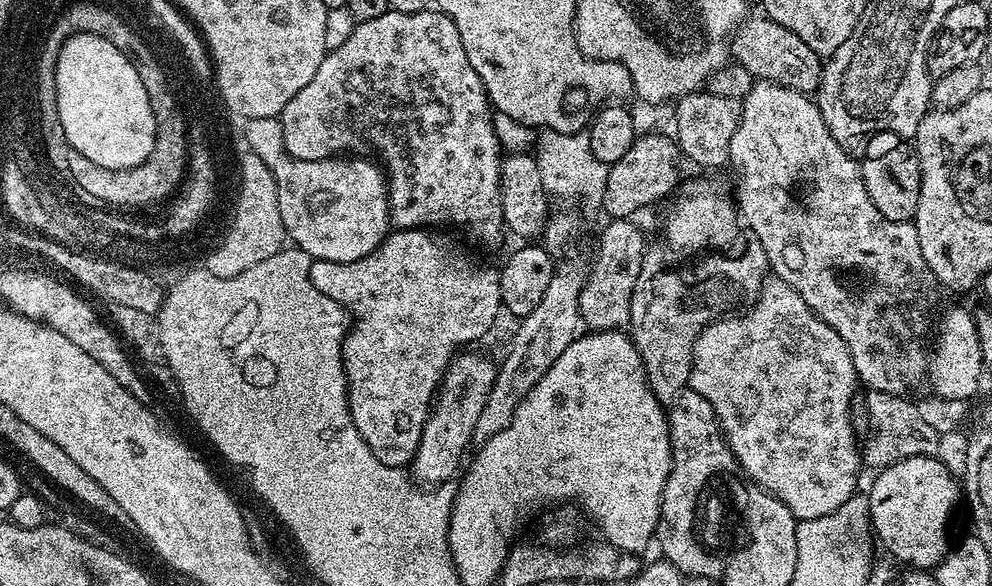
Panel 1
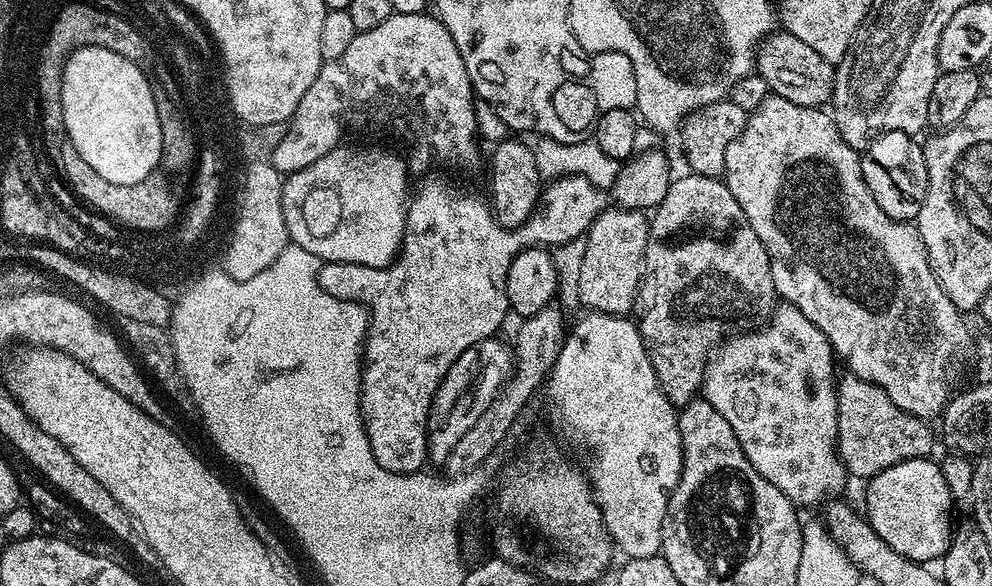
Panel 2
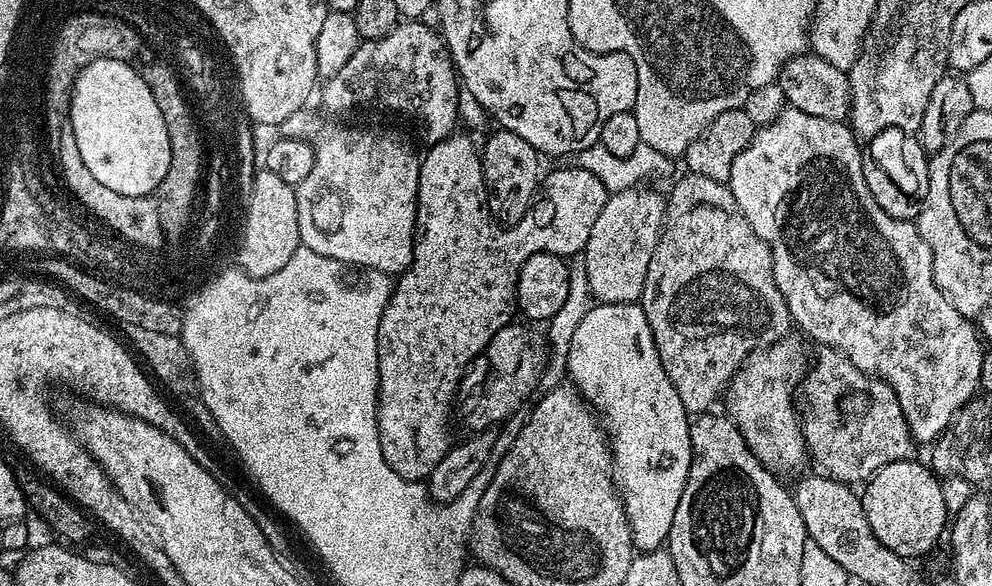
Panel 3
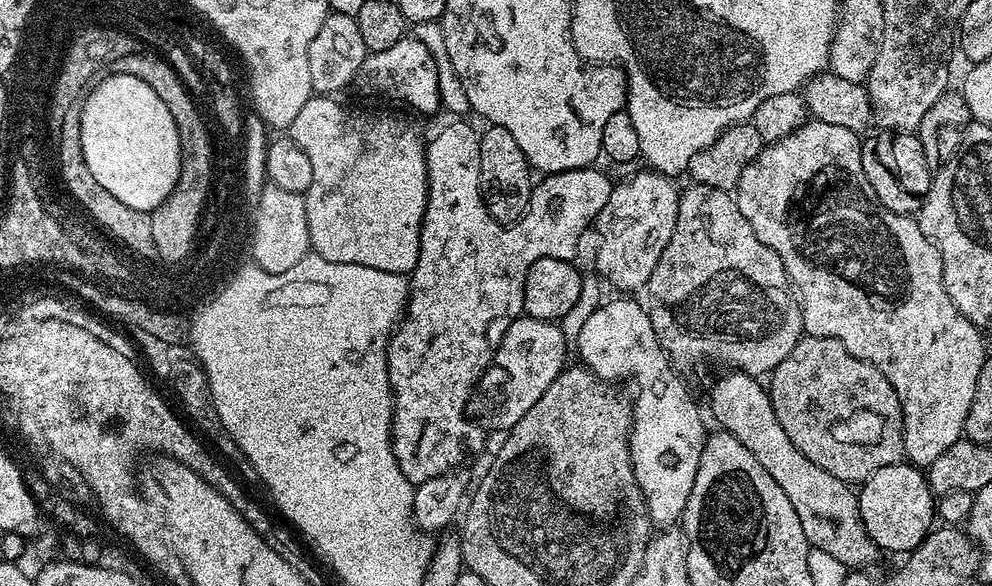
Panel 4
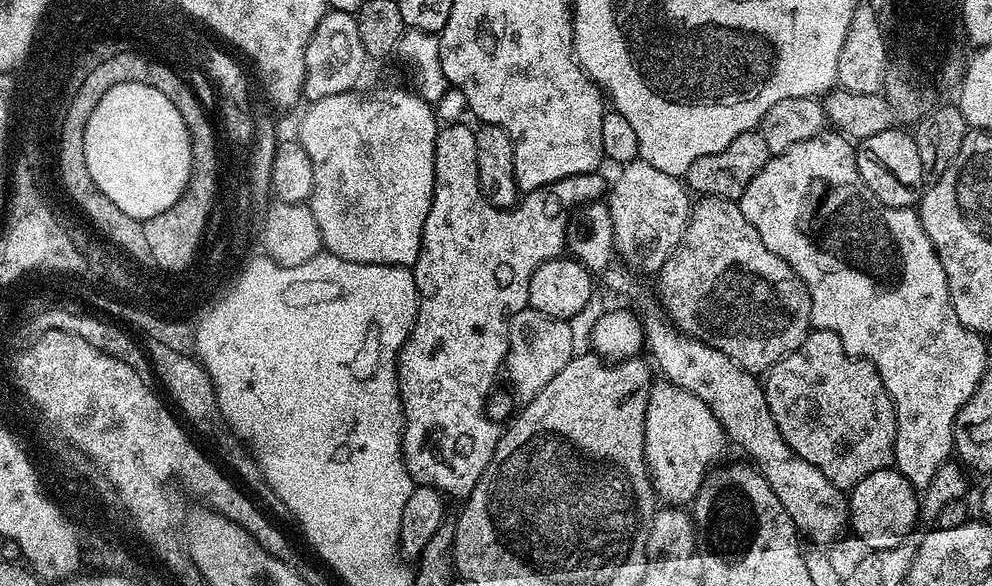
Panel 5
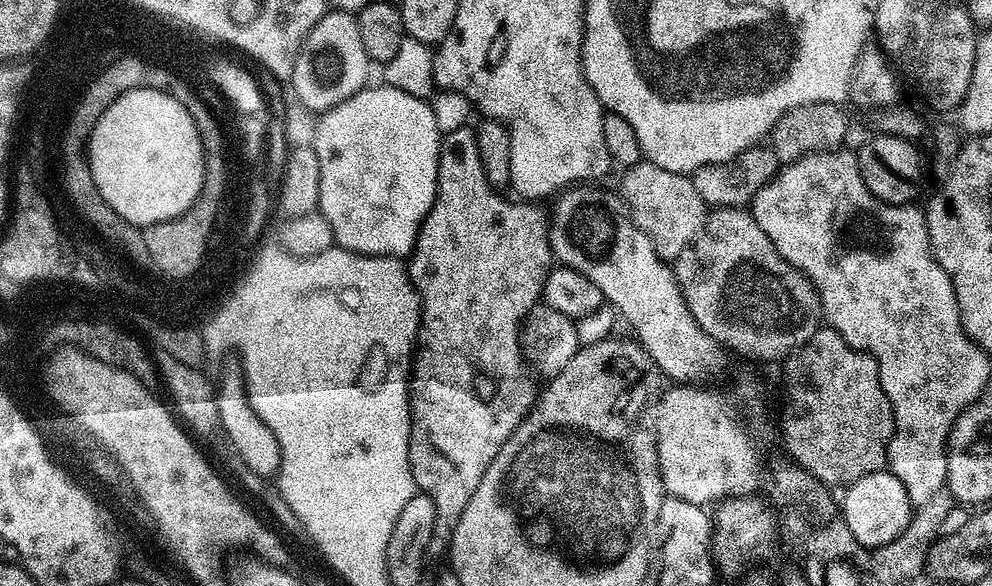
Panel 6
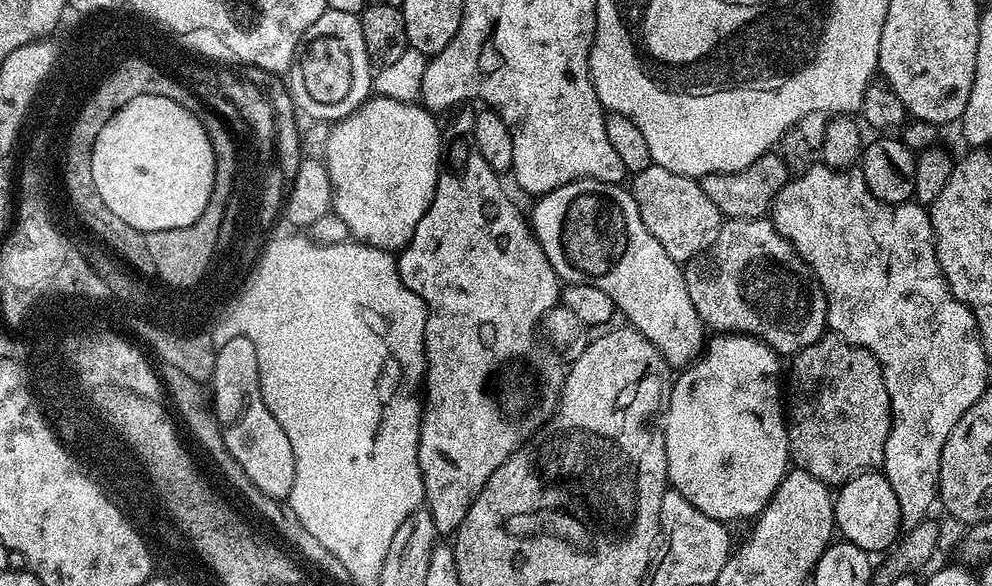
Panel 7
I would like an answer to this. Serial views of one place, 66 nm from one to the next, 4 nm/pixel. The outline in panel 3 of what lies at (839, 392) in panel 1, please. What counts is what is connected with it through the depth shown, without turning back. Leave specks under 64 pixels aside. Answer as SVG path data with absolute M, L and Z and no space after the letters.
M795 335L783 336L769 348L751 352L726 387L727 415L738 426L746 446L750 446L754 455L777 474L799 473L799 468L810 460L802 416L798 411L798 389L808 371L810 356L804 353L805 341Z

